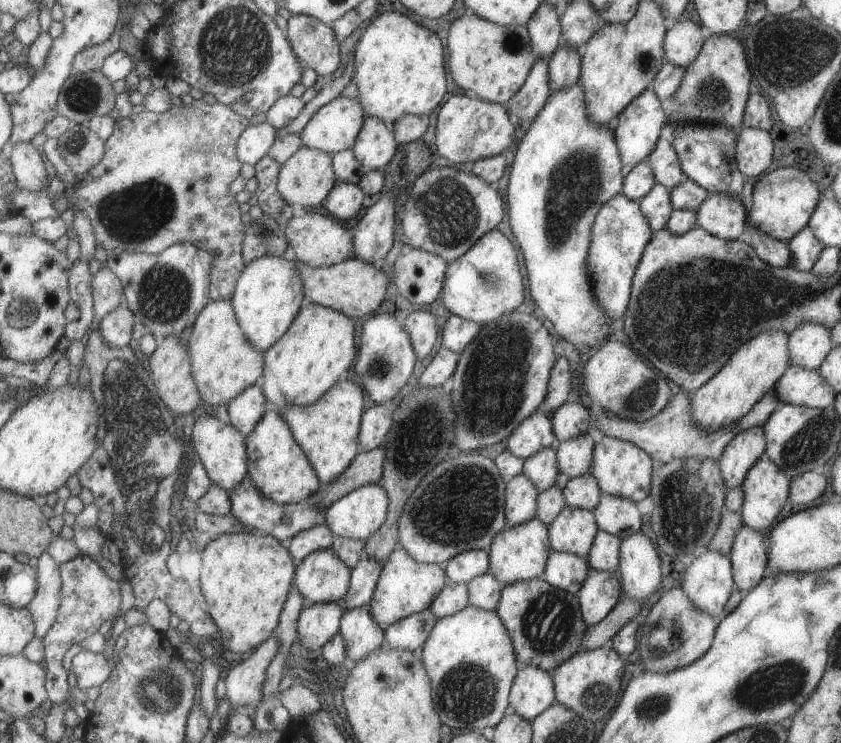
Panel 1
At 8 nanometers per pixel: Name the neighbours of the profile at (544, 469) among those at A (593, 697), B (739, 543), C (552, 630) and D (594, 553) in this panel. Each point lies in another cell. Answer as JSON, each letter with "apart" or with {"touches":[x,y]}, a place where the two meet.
{"A":"apart","B":"apart","C":"apart","D":"apart"}

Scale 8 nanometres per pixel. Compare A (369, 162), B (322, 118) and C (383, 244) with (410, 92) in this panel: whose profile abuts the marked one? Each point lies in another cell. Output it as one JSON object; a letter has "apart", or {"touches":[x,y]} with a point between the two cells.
{"A":{"touches":[378,118]},"B":{"touches":[361,106]},"C":"apart"}

